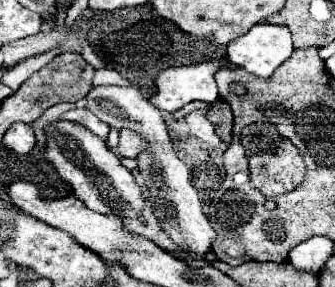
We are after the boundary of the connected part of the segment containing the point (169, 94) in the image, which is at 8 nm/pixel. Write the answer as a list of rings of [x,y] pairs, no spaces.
[[[205,58],[203,62],[189,66],[171,66],[155,78],[157,92],[151,96],[151,104],[165,112],[175,112],[187,102],[215,102],[217,84],[215,72],[221,68],[219,58]]]

